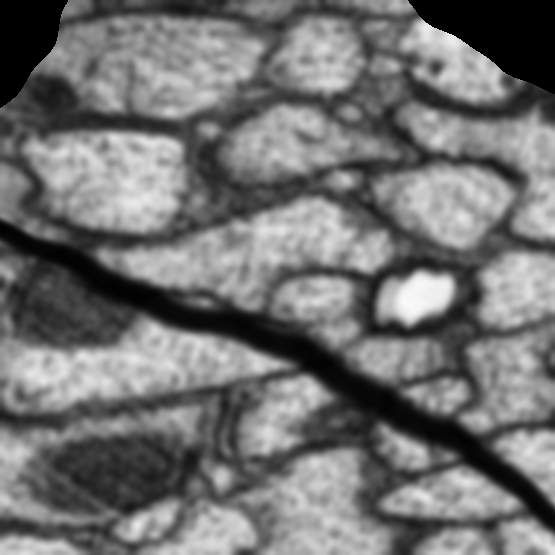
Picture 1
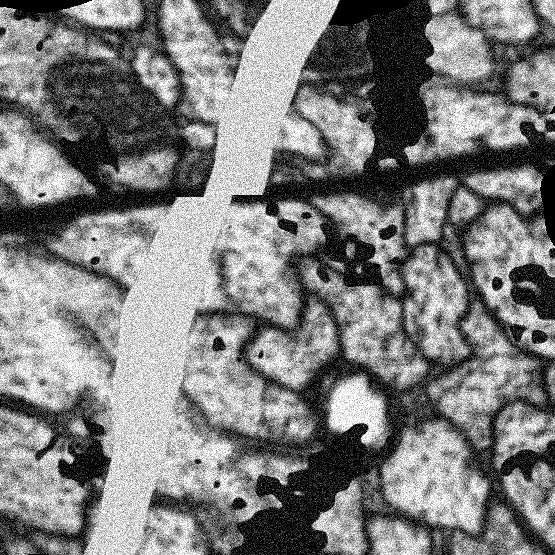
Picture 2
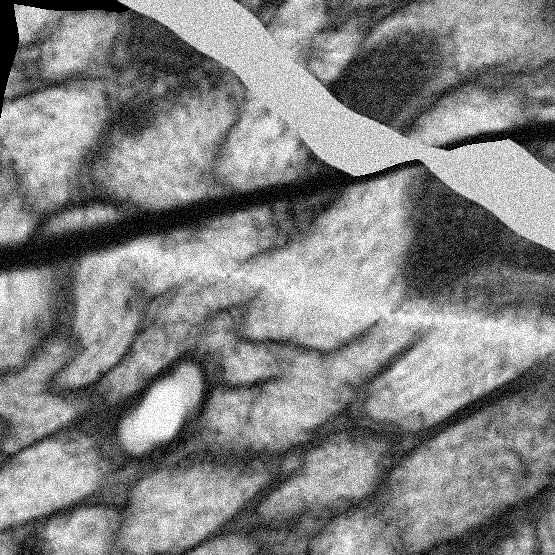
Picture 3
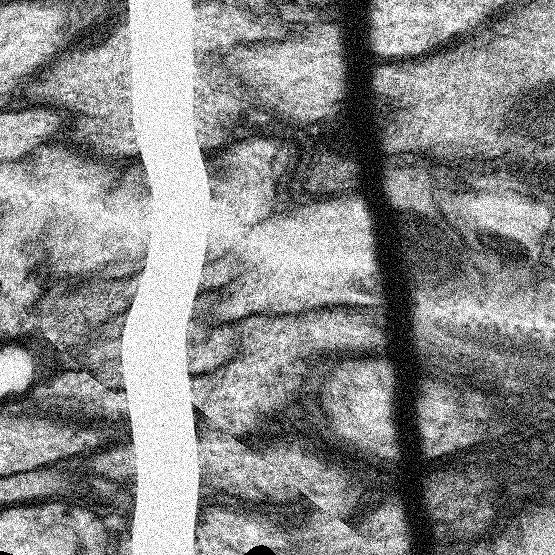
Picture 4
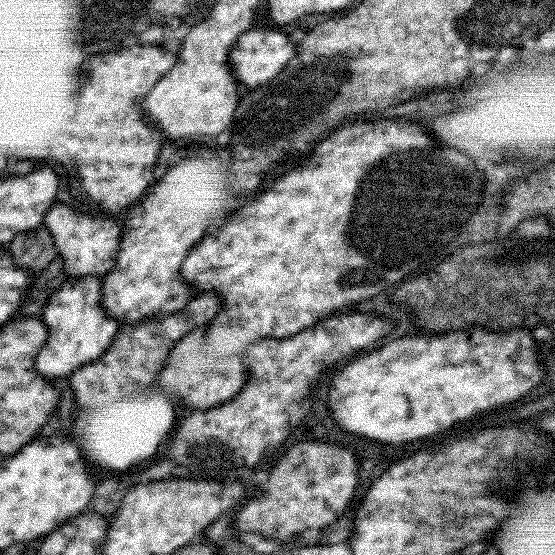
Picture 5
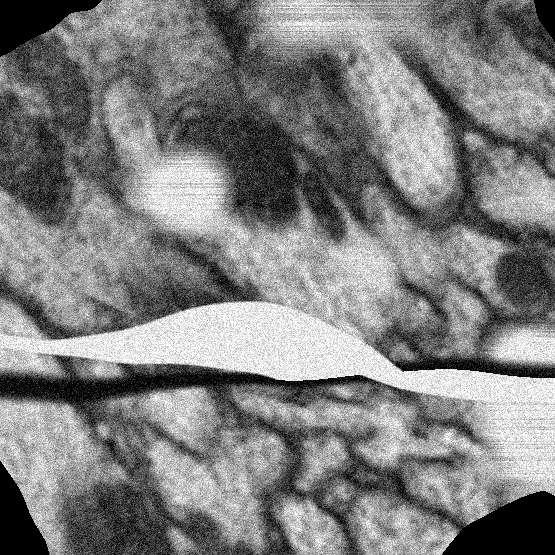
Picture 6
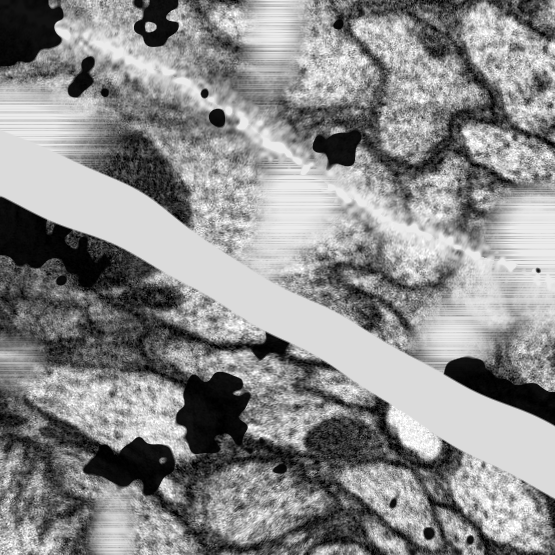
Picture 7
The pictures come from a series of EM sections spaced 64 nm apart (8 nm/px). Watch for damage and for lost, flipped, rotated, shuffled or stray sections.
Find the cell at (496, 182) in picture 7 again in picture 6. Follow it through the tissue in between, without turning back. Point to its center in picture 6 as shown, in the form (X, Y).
(337, 494)

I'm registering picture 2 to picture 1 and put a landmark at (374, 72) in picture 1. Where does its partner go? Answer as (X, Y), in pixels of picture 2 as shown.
(206, 551)

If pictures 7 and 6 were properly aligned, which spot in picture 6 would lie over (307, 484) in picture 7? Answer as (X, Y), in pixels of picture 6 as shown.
(550, 236)

